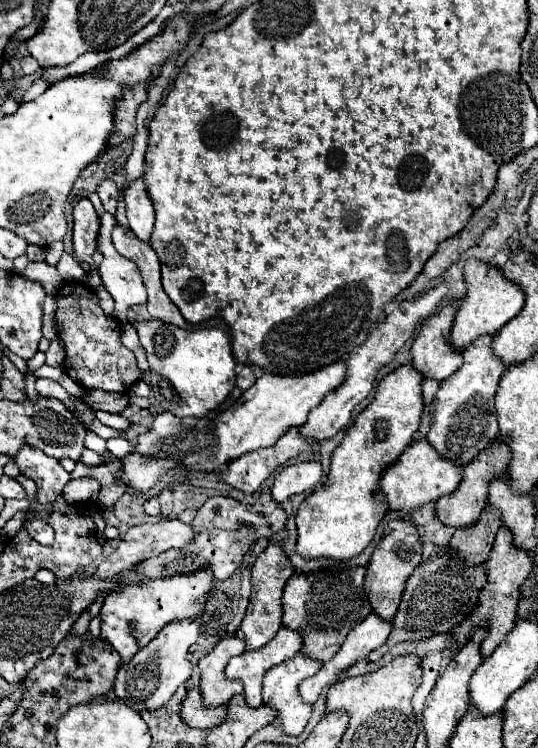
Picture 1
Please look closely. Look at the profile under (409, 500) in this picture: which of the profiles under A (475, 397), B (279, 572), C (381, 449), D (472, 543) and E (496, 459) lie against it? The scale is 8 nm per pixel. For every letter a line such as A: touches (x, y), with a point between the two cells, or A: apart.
A: touches (440, 455)
B: apart
C: touches (387, 468)
D: apart
E: touches (455, 488)

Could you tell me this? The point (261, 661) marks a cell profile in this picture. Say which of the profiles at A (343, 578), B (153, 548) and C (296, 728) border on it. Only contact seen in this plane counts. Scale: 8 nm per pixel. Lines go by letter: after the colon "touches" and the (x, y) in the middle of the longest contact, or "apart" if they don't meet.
A: touches (296, 632)
B: apart
C: touches (270, 669)

